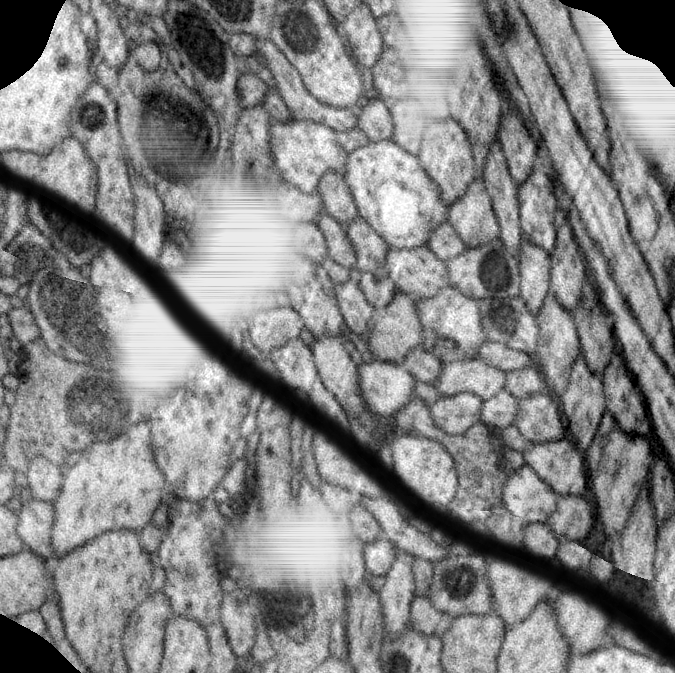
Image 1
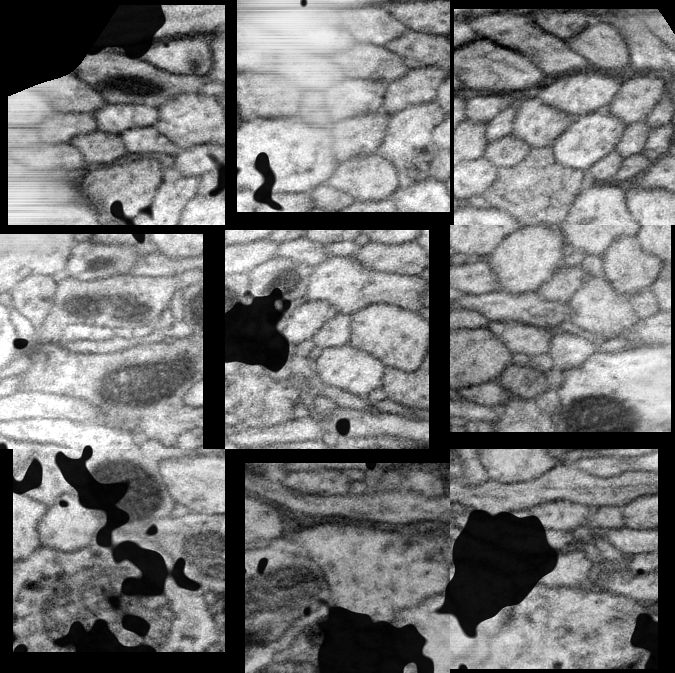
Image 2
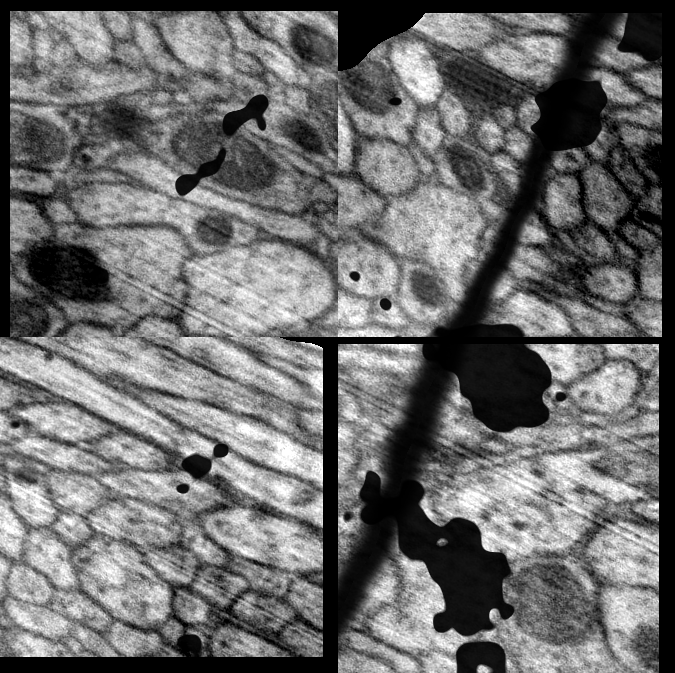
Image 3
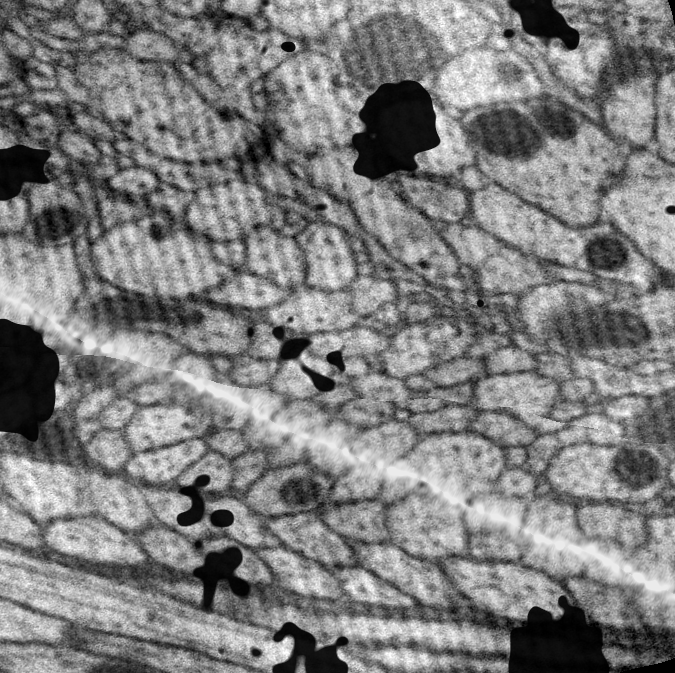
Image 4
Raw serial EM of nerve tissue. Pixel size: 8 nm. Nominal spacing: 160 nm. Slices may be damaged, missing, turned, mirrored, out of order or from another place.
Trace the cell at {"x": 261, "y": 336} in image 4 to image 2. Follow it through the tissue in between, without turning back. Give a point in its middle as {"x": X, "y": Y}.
{"x": 427, "y": 202}

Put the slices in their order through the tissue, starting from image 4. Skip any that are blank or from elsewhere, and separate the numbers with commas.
4, 3, 1, 2

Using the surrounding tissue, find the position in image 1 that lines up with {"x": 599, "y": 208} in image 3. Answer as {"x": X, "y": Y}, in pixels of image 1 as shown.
{"x": 433, "y": 390}

